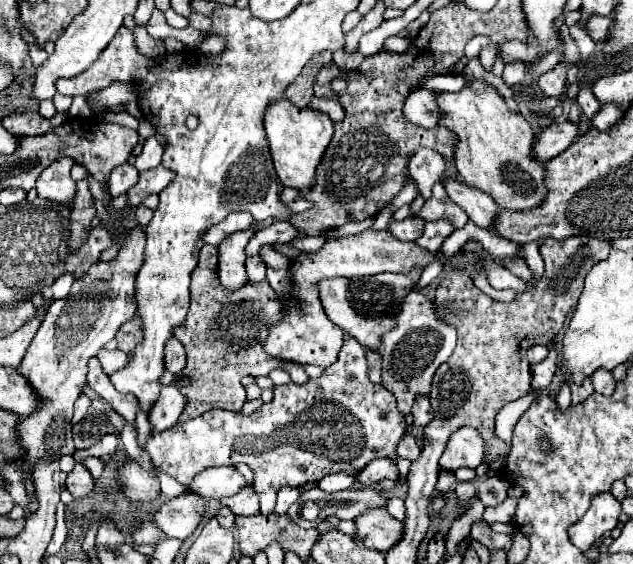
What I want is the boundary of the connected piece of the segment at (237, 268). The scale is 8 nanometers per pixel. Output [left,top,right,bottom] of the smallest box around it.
[219,218,275,294]

